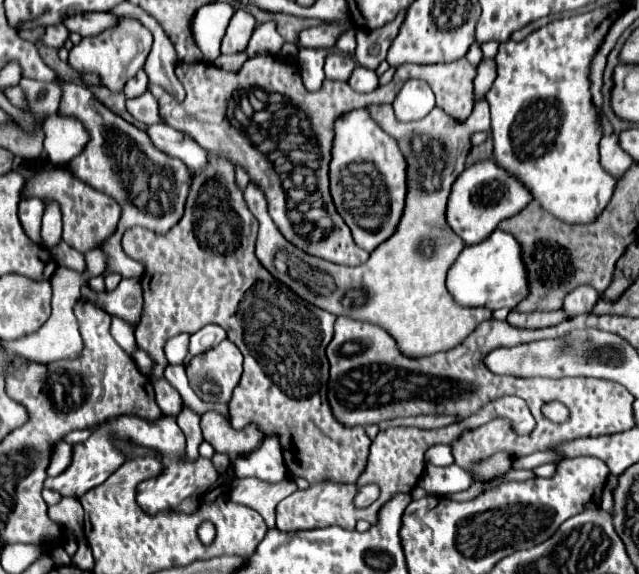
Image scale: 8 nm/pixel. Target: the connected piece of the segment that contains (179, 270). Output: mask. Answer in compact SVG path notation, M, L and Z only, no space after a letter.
M209 155L209 165L203 169L203 173L195 173L193 177L183 219L167 235L153 237L155 239L147 241L147 229L133 227L123 235L121 241L127 255L139 259L143 265L147 263L147 271L141 277L143 319L137 325L135 337L137 345L143 347L151 359L155 359L155 367L151 367L151 379L161 379L165 367L169 365L163 353L167 339L179 333L195 333L209 323L219 323L245 357L241 381L229 401L233 429L241 431L243 427L255 423L259 431L263 431L263 437L277 435L289 477L293 479L301 477L311 485L321 481L357 483L359 475L367 467L371 439L363 427L349 429L337 423L327 403L325 383L329 379L329 363L325 357L325 347L333 337L335 315L297 297L257 261L257 219L247 209L243 193L235 185L235 169L231 163L217 155Z

